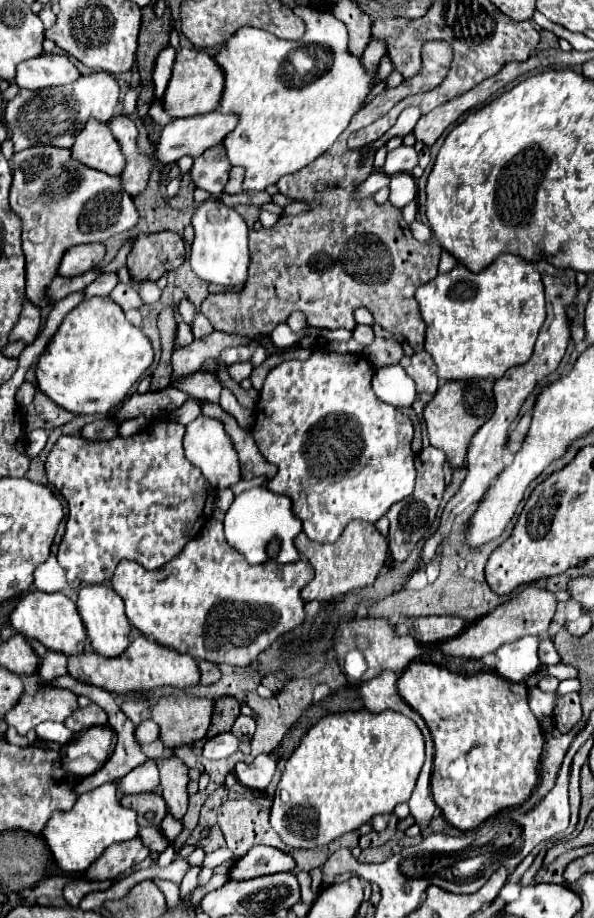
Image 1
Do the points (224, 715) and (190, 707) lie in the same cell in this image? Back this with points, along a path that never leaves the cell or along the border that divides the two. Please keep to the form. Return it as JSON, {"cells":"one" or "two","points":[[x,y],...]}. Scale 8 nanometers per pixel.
{"cells":"two","points":[[192,745],[192,743],[205,737],[211,725],[211,718],[218,697]]}

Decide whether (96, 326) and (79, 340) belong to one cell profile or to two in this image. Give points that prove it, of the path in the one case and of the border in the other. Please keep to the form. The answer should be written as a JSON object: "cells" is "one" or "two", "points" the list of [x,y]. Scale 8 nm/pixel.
{"cells":"one","points":[[90,338]]}

